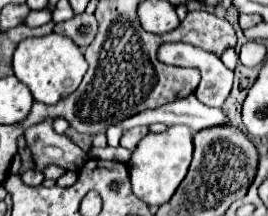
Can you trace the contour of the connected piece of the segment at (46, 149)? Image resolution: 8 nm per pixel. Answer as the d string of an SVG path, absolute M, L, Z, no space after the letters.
M44 121L26 129L24 137L32 151L34 169L38 171L44 171L54 163L66 171L78 171L88 161L88 153L82 151L72 139L54 133L52 121Z

